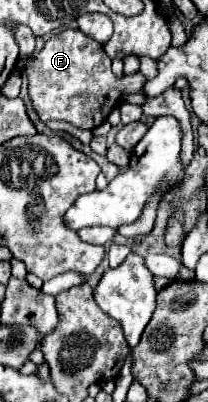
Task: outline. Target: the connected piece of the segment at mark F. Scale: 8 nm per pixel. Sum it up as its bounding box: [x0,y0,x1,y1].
[25,29,145,129]

